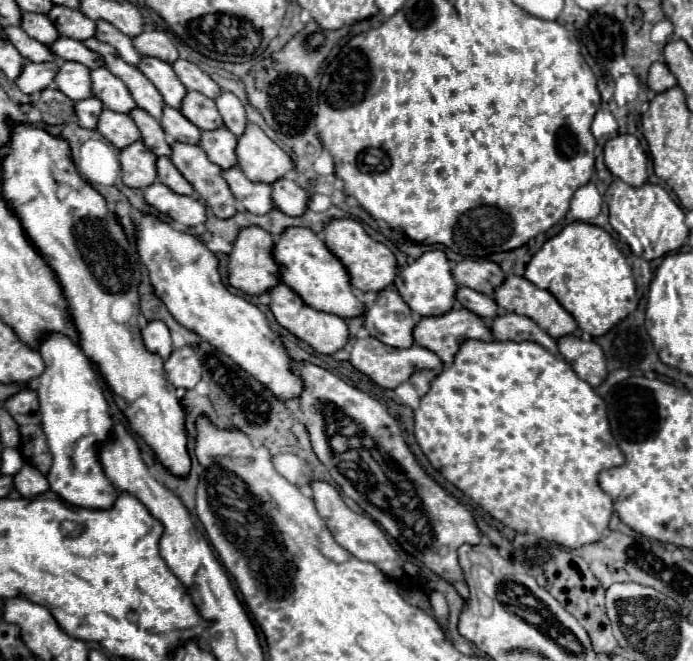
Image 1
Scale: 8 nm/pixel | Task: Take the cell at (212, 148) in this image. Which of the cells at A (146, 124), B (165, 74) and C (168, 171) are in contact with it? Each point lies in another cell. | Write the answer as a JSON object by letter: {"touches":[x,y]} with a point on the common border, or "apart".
{"A":"apart","B":"apart","C":"apart"}

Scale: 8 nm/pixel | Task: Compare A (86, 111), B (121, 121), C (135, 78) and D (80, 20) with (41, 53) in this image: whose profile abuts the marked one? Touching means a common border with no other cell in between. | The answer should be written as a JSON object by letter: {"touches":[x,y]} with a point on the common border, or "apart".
{"A":"apart","B":"apart","C":"apart","D":"apart"}

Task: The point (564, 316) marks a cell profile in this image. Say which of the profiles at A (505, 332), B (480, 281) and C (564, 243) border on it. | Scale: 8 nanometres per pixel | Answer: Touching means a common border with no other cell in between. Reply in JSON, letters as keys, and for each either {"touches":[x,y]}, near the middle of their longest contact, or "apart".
{"A":{"touches":[532,320]},"B":{"touches":[499,286]},"C":{"touches":[556,300]}}

